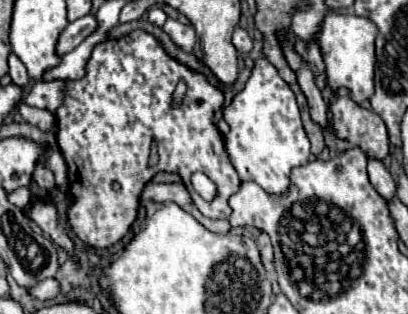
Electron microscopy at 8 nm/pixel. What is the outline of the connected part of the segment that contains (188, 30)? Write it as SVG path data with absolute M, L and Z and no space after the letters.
M167 19L167 23L163 25L163 31L171 37L171 41L181 49L181 51L191 51L195 45L195 31L189 25L181 25L179 21Z

